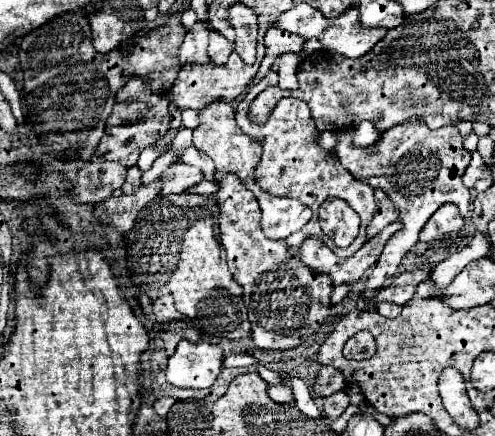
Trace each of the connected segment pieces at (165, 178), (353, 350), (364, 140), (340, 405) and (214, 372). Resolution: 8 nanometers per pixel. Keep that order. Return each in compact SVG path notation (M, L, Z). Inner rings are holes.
M173 162L161 176L161 194L181 194L193 184L199 184L203 180L203 172L199 168L185 164L185 162Z
M357 332L353 334L343 348L343 354L349 360L363 360L363 358L371 358L375 354L375 340L369 332Z
M361 122L359 126L355 126L353 144L355 144L355 146L369 146L369 144L373 144L379 136L381 136L381 132L379 132L371 122Z
M335 392L331 396L325 398L325 404L323 404L323 412L329 416L329 418L339 418L345 410L345 406L349 406L349 396L345 392Z
M181 340L175 354L169 356L167 360L167 382L177 386L177 388L211 388L215 378L221 372L221 362L223 362L223 350L219 346L213 346L209 342L189 342Z

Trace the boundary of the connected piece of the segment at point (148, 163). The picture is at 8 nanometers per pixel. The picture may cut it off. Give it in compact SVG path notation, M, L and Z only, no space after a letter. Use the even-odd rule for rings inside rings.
M155 144L143 148L143 152L141 152L141 156L139 156L138 159L138 166L142 173L151 168L152 164L157 159L157 156L159 156L159 148L157 148Z

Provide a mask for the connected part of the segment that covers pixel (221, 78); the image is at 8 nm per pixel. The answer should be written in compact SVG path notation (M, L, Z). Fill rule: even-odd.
M232 52L227 63L222 66L186 66L180 69L169 96L179 108L193 108L193 110L203 108L203 104L211 100L235 100L239 94L247 90L247 84L257 74L259 64L261 64L259 56L257 62L249 66L243 62L237 52Z

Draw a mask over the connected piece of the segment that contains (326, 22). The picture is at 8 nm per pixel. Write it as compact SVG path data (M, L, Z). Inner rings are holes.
M297 4L291 10L283 12L279 16L279 20L275 20L275 28L299 34L303 38L317 38L321 42L323 50L329 50L329 52L335 52L335 54L341 54L347 58L359 58L359 56L367 54L377 44L377 40L383 38L387 32L387 28L365 28L365 26L361 26L357 6L347 8L337 18L325 18L317 8L313 8L309 4Z

